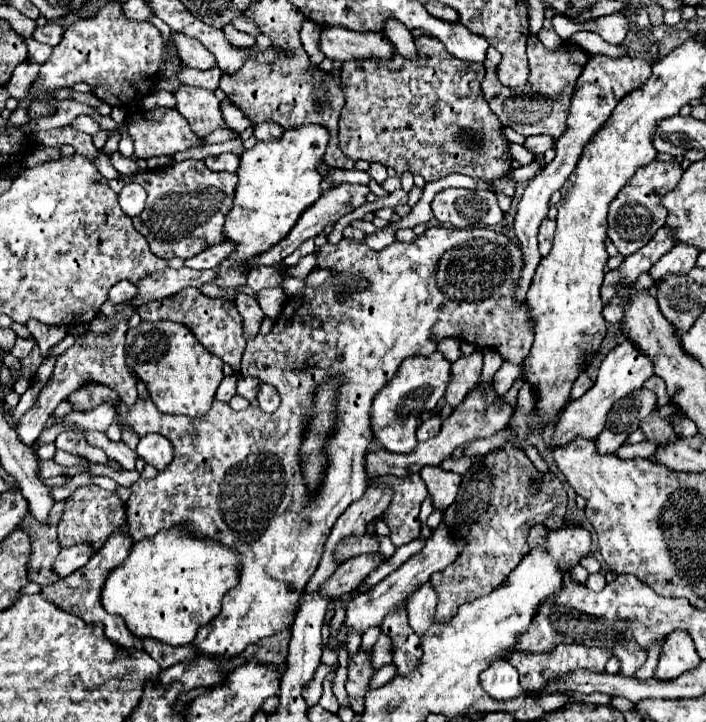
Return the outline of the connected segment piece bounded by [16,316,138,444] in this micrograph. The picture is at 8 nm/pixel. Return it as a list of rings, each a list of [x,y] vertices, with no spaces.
[[[122,316],[94,318],[90,322],[90,332],[86,336],[82,336],[80,340],[76,340],[76,344],[70,346],[62,356],[58,356],[56,368],[54,368],[50,380],[46,382],[46,386],[42,388],[42,392],[34,404],[34,410],[28,410],[20,418],[20,426],[16,432],[18,432],[18,436],[22,436],[22,440],[26,440],[26,444],[34,444],[34,440],[44,430],[46,420],[56,410],[56,406],[62,400],[66,400],[74,390],[80,390],[84,384],[106,384],[120,396],[122,402],[126,402],[128,406],[136,404],[136,400],[138,400],[136,380],[134,380],[130,368],[126,366],[126,358],[124,358],[126,330],[128,330],[128,320]]]

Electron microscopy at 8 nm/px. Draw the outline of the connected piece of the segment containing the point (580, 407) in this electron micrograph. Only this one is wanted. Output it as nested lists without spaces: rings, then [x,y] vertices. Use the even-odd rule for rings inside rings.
[[[630,340],[620,342],[602,360],[602,364],[598,368],[598,376],[596,376],[594,386],[582,398],[570,400],[570,404],[560,414],[556,432],[552,436],[552,446],[554,444],[566,444],[568,440],[574,440],[574,436],[582,436],[582,434],[584,436],[590,436],[590,440],[596,440],[598,434],[604,430],[606,414],[612,408],[612,404],[616,400],[620,400],[620,398],[624,398],[626,394],[630,394],[632,390],[638,390],[652,374],[654,374],[654,360],[650,356],[642,354],[638,350],[638,346],[632,344]]]

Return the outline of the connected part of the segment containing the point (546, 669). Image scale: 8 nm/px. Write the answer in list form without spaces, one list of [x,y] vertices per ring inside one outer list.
[[[558,644],[554,650],[534,654],[534,652],[512,652],[508,656],[508,662],[518,670],[520,674],[520,686],[532,694],[542,692],[550,682],[558,680],[560,676],[566,676],[574,670],[590,670],[590,672],[604,672],[606,662],[612,658],[610,648],[588,648],[582,644]]]

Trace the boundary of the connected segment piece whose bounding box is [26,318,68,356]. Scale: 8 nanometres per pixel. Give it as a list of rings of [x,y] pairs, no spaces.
[[[30,318],[30,320],[26,322],[26,328],[30,330],[30,334],[34,336],[36,344],[40,346],[42,356],[46,356],[46,352],[48,352],[54,344],[58,344],[58,342],[66,336],[66,330],[68,330],[66,326],[48,326],[48,324],[42,324],[42,322],[34,320],[34,318]]]

